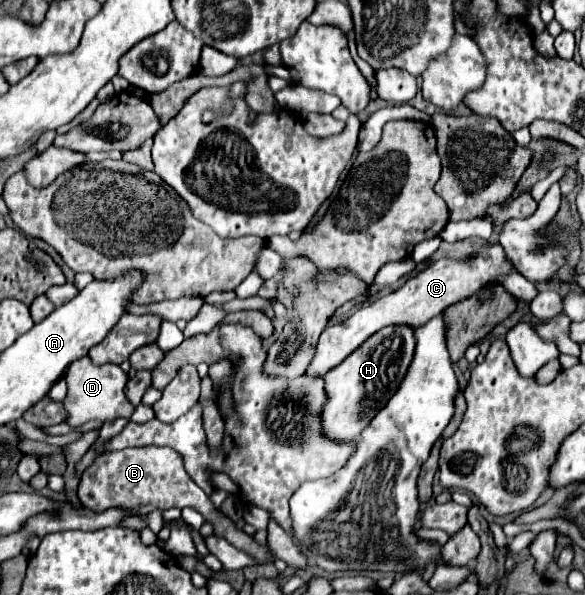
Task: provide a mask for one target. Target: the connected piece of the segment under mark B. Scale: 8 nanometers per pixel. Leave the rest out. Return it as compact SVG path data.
M148 445L148 447L128 447L122 451L100 453L94 459L94 463L84 469L80 477L78 499L86 509L96 513L106 511L110 507L118 507L126 513L148 515L154 509L166 511L170 507L178 507L178 509L192 507L192 509L198 509L202 515L206 515L208 521L214 525L214 533L220 537L224 535L234 547L246 549L256 561L262 561L262 563L274 561L274 555L270 553L270 549L258 545L254 537L246 535L244 531L234 529L234 521L226 519L222 513L214 509L212 501L202 493L202 489L198 489L198 485L190 481L190 475L184 469L182 457L170 447Z

